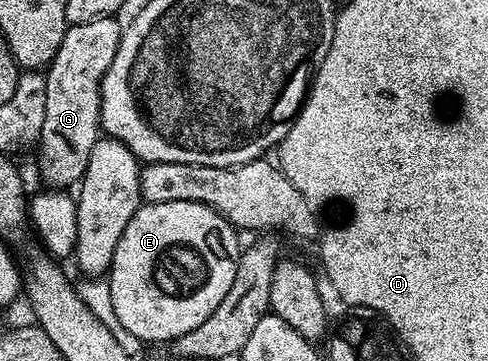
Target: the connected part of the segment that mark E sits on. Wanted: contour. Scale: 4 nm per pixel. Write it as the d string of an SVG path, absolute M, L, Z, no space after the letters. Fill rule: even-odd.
M169 200L169 204L149 202L140 205L139 210L133 216L133 220L129 220L125 232L121 232L121 240L117 240L117 248L113 252L109 271L113 308L117 311L117 320L121 320L121 328L133 332L133 336L137 336L139 341L144 344L150 344L150 342L170 344L174 342L177 336L185 336L185 332L193 332L193 328L197 328L197 324L205 324L205 320L209 320L209 312L213 312L213 308L217 308L217 304L221 304L221 300L225 300L225 292L229 292L229 288L235 279L241 253L239 237L241 237L240 231L232 226L231 221L218 214L213 208L206 206L204 202Z

